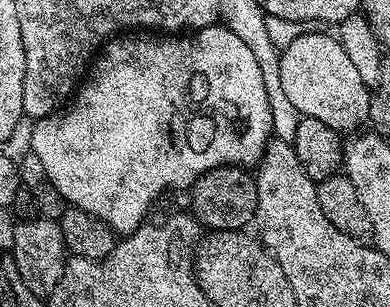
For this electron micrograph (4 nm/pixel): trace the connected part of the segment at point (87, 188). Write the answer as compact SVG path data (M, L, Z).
M224 25L203 27L192 33L121 33L110 38L100 48L99 54L91 64L87 78L72 96L68 107L69 112L66 115L54 113L33 123L32 158L37 158L38 165L45 170L44 178L51 185L55 185L59 193L63 193L70 207L78 207L83 209L83 213L91 213L91 217L99 217L99 221L103 221L115 233L136 231L142 223L146 222L148 215L145 214L148 213L149 206L164 191L181 191L184 187L185 190L192 188L196 179L211 169L216 167L256 168L263 157L265 146L273 135L271 105L267 101L267 89L263 89L263 73L259 70L259 61L255 61L251 49L247 49L247 45L243 45L243 41L239 41L239 37L235 37L235 33L231 33L231 29L227 29Z

